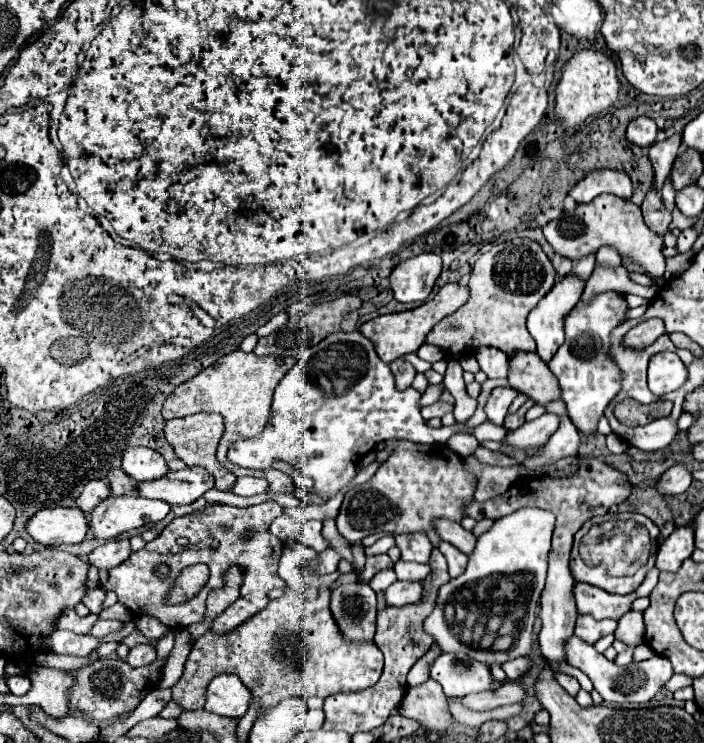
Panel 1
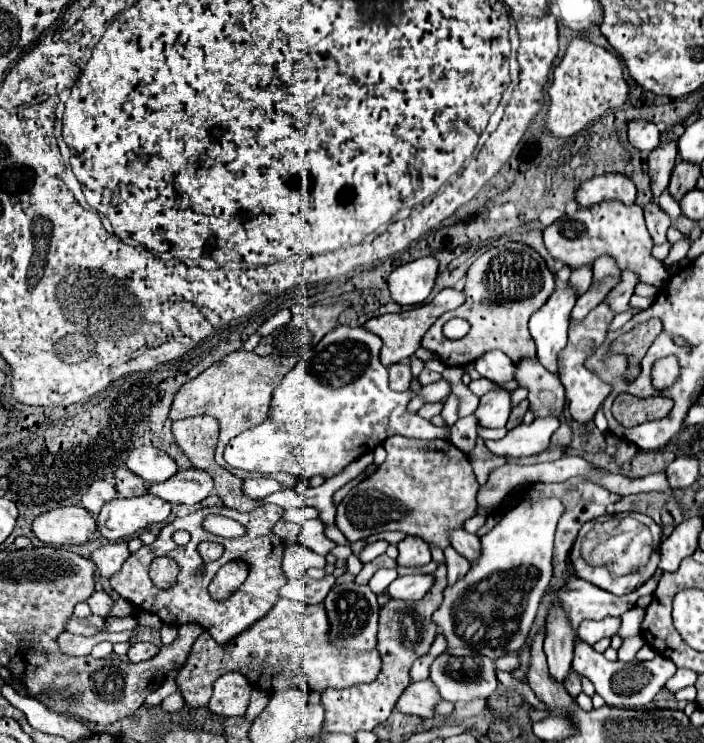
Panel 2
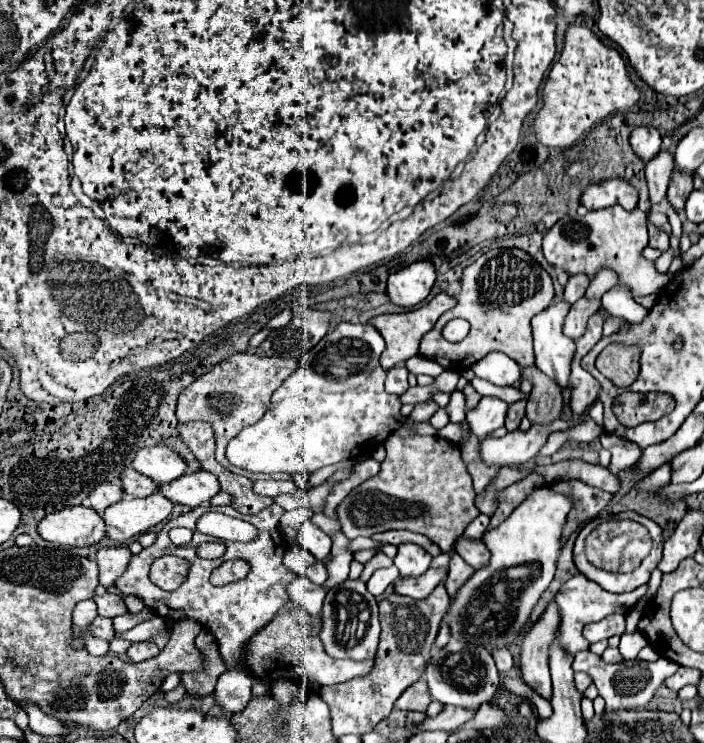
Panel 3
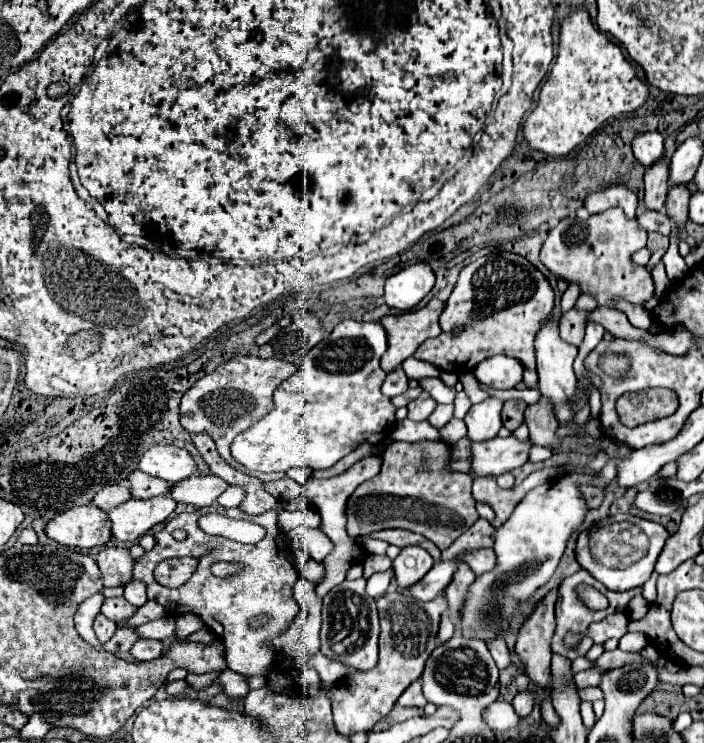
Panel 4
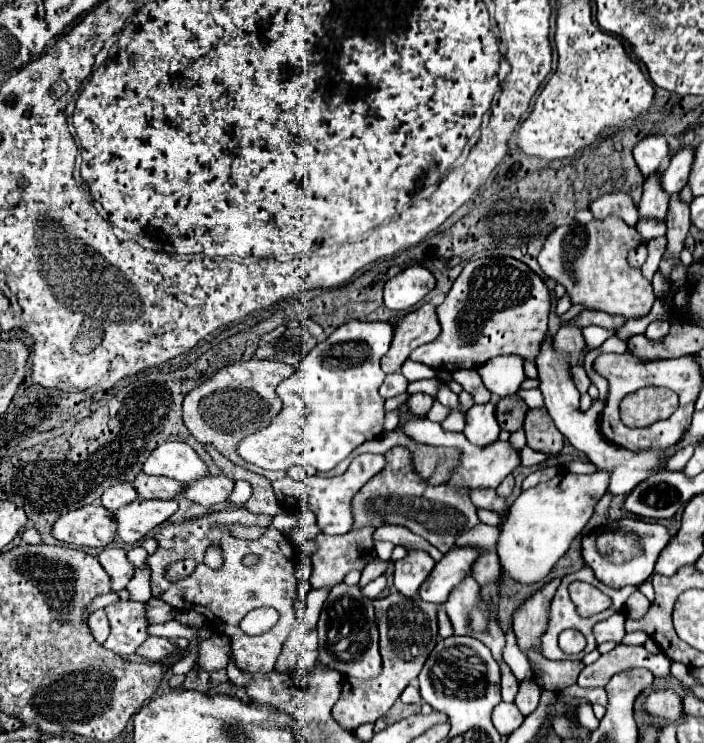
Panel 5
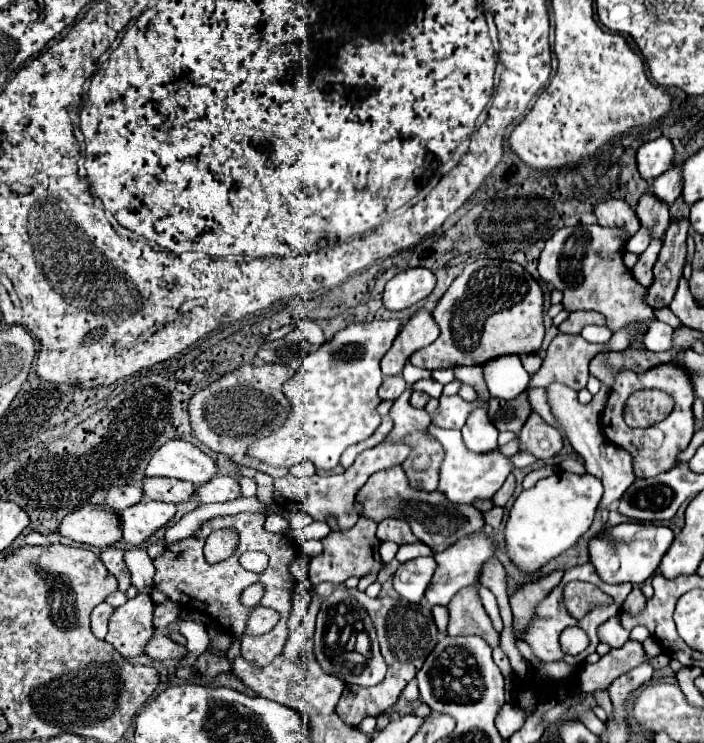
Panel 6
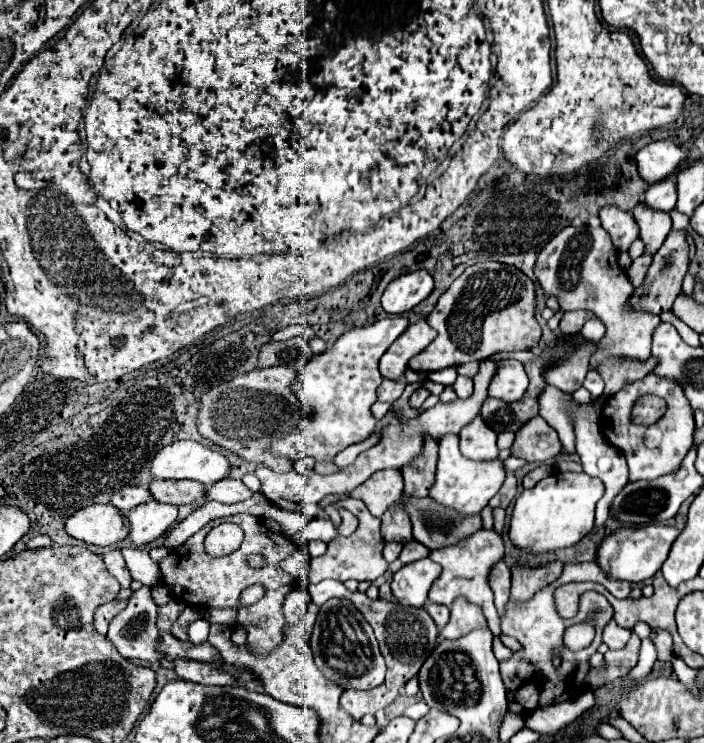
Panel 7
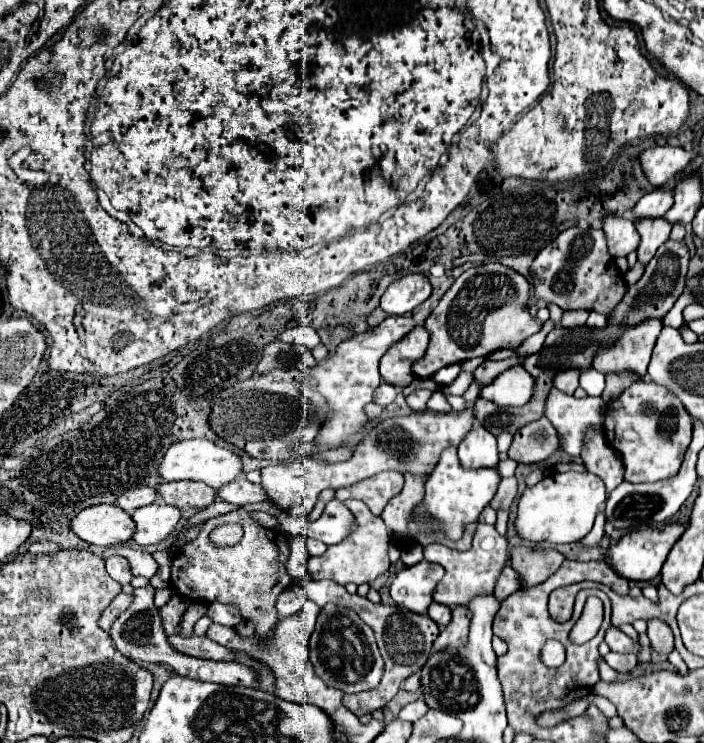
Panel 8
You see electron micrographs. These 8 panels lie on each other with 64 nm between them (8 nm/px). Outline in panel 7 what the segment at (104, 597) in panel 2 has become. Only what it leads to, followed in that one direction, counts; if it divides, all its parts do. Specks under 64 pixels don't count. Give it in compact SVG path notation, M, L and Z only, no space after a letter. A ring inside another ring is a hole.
M142 586L140 590L136 590L132 594L126 608L112 618L106 636L124 658L128 658L128 660L162 660L162 656L156 652L156 636L158 636L156 610L158 610L158 606L152 600L150 588Z

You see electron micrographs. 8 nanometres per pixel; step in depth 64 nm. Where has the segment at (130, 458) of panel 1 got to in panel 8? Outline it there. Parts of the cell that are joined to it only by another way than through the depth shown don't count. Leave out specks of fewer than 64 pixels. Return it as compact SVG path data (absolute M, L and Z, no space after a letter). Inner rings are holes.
M184 440L184 442L172 444L166 450L166 454L162 456L162 460L158 464L158 472L168 482L172 482L172 480L198 480L198 482L204 482L216 490L216 488L220 488L220 484L228 484L228 480L234 480L242 474L242 462L234 452L214 444L210 440Z

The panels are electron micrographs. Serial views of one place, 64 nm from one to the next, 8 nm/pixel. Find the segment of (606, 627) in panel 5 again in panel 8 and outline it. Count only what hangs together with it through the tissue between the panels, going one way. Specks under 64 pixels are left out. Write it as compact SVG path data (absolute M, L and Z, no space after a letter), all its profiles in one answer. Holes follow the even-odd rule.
M610 626L610 628L606 630L604 642L610 646L612 652L638 652L638 646L632 644L632 640L630 640L622 630L618 630L618 628L614 628L614 626Z

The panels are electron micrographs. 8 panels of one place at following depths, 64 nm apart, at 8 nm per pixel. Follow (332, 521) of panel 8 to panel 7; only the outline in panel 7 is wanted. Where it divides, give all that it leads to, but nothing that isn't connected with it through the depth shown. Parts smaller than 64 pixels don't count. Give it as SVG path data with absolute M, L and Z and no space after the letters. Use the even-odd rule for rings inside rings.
M314 518L308 522L308 526L296 536L300 542L310 542L310 540L322 540L330 542L336 536L336 526L330 520L324 518Z

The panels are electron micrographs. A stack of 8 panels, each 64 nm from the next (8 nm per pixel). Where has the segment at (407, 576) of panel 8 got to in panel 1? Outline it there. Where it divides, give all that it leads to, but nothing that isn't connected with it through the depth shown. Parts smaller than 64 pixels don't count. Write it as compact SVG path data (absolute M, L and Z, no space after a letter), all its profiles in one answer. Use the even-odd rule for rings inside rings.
M412 532L412 534L398 534L396 546L402 552L402 560L412 562L428 562L432 552L432 542L428 540L426 532Z

